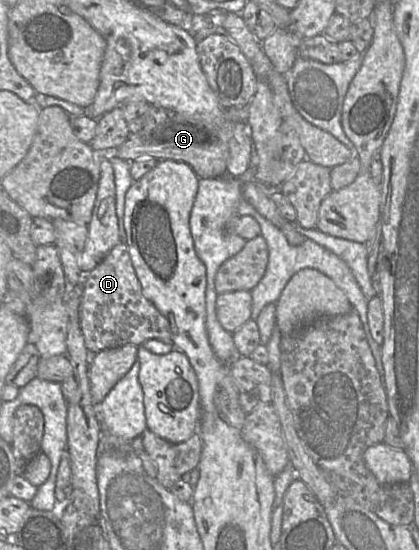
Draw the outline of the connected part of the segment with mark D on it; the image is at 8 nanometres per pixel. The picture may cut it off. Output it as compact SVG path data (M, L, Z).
M126 242L118 243L82 279L80 325L85 345L91 353L124 345L141 346L149 339L172 344L169 320L144 297Z

